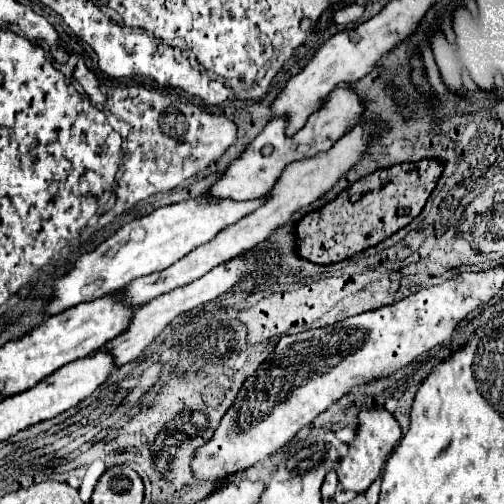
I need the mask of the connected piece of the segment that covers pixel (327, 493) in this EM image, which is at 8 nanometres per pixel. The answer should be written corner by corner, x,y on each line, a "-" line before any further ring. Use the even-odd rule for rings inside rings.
329,470
327,472
327,476
325,476
325,480
323,480
323,486
321,486
321,494
323,494
323,498
327,500
327,498
331,498
331,496
335,496
335,492
337,492
337,474
335,474
335,470

